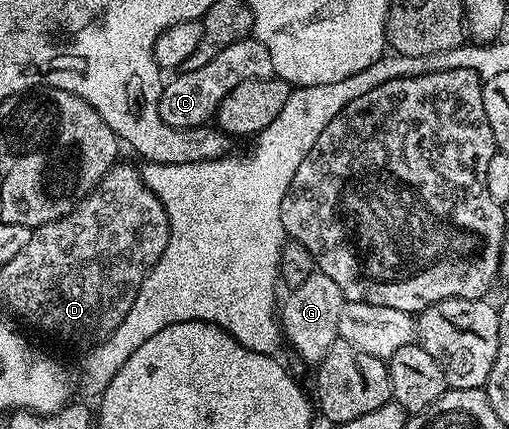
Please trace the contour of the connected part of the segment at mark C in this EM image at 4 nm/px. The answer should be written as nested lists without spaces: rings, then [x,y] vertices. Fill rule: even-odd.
[[[248,38],[241,42],[233,42],[233,46],[225,46],[221,54],[209,58],[209,62],[195,66],[192,72],[180,71],[164,83],[159,99],[159,113],[165,122],[174,128],[201,128],[214,117],[221,106],[225,94],[233,90],[233,86],[241,86],[241,82],[250,80],[269,80],[275,76],[273,58],[269,58],[269,50],[261,46],[261,42]]]

